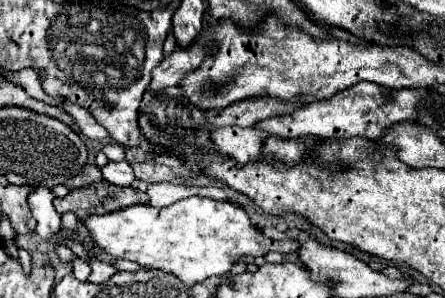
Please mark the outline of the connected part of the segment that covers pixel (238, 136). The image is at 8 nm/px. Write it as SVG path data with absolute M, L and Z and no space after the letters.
M212 128L212 140L218 152L232 156L240 166L256 160L260 156L260 146L268 134L258 128Z

